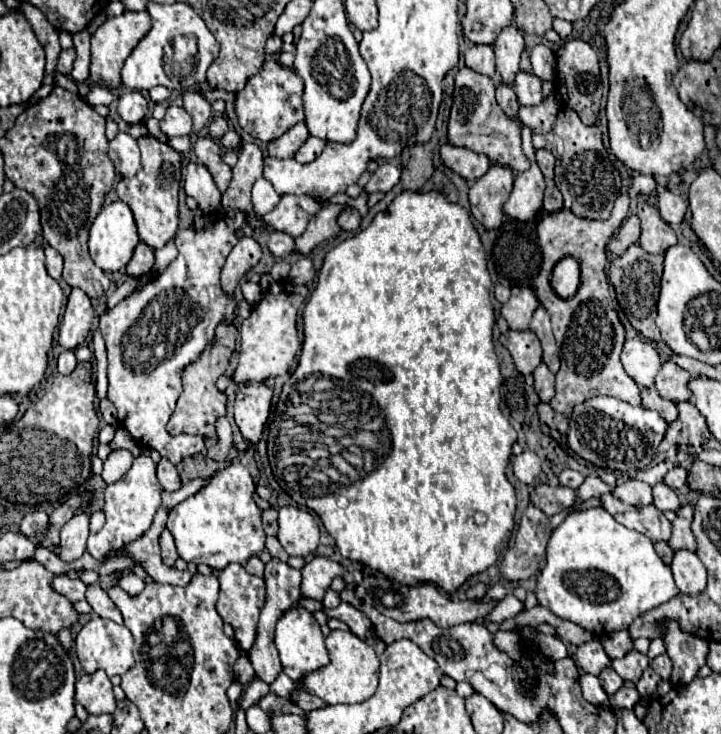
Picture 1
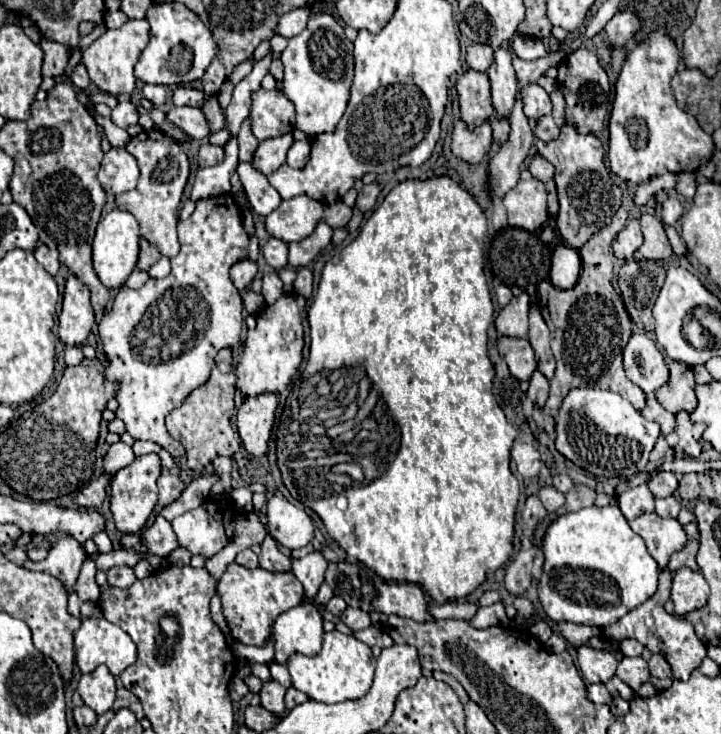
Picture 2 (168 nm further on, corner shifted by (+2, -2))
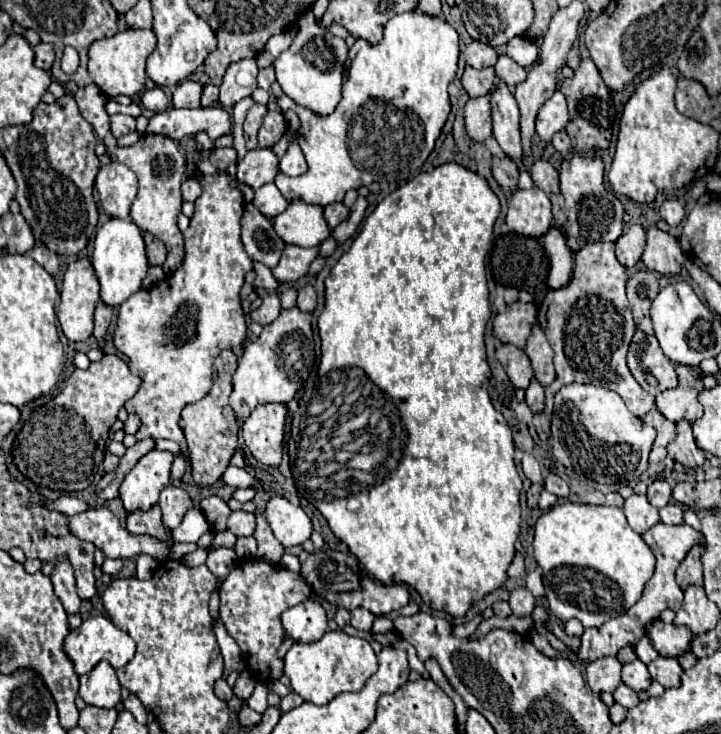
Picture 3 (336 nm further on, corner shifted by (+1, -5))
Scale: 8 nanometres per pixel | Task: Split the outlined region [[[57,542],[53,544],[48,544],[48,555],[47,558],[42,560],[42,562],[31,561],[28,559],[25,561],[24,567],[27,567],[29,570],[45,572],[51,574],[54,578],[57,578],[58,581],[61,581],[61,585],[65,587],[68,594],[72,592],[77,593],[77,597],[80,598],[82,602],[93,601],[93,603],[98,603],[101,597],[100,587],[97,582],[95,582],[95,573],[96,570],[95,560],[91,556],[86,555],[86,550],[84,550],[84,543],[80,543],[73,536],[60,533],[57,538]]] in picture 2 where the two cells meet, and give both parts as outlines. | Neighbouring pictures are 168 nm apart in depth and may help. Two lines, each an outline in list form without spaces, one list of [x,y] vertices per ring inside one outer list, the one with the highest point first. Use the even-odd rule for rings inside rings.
[[[60,533],[55,539],[58,538],[57,542],[48,544],[47,558],[42,562],[33,562],[28,559],[25,561],[24,567],[51,574],[58,581],[61,581],[61,585],[71,595],[80,574],[83,559],[85,559],[86,550],[84,550],[84,543],[78,542],[71,535]]]
[[[86,555],[74,587],[77,597],[84,603],[89,600],[93,601],[93,603],[98,603],[100,600],[102,589],[95,582],[95,573],[97,571],[95,560],[91,556]]]

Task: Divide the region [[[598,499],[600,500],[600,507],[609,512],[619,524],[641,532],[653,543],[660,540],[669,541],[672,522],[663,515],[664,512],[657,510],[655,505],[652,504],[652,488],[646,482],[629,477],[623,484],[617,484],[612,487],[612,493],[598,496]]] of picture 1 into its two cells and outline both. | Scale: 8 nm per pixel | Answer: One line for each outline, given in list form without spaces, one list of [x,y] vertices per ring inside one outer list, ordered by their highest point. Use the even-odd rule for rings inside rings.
[[[633,477],[627,478],[627,481],[623,482],[623,484],[612,487],[612,493],[621,502],[632,504],[633,506],[653,503],[652,488],[649,484]]]
[[[613,493],[598,496],[600,507],[603,507],[619,524],[631,530],[637,530],[647,536],[651,542],[660,540],[669,541],[672,531],[672,522],[655,508],[654,504],[633,506],[621,502]]]

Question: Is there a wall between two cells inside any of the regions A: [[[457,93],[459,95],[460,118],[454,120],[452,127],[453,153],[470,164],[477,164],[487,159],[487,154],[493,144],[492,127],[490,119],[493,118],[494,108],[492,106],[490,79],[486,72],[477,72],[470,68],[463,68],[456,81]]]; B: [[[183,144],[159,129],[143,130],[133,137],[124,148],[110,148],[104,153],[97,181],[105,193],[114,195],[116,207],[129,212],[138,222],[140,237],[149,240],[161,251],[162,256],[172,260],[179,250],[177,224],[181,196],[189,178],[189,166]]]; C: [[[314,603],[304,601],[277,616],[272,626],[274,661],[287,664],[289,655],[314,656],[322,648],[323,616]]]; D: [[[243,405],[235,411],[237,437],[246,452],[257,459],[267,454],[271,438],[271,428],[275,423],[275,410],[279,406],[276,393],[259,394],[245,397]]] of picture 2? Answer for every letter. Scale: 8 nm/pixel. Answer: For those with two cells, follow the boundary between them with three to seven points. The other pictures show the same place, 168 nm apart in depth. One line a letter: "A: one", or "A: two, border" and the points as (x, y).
A: two, border (460, 118), (469, 126), (476, 126), (485, 118), (489, 119)
B: two, border (126, 147), (126, 150), (136, 161), (139, 177), (132, 189), (118, 193), (114, 197)
C: one
D: one

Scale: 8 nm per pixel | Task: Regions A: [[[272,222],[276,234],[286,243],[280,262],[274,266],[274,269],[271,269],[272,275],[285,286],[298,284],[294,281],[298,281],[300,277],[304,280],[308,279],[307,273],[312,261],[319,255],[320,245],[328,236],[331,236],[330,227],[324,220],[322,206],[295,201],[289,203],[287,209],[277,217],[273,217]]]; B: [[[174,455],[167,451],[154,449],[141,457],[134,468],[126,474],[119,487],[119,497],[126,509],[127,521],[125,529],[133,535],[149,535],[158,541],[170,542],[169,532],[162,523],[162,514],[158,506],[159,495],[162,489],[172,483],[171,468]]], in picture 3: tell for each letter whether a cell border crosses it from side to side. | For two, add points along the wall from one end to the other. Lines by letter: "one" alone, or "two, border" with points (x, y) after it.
A: two, border (286, 244), (297, 244), (305, 247), (319, 246)
B: two, border (157, 504), (154, 504), (149, 509), (138, 509), (128, 514)

